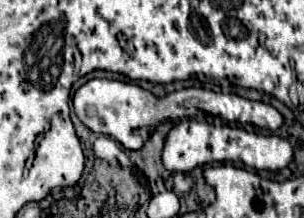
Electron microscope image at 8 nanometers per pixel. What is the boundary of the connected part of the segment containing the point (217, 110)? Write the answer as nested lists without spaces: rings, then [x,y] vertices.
[[[90,79],[82,87],[76,89],[72,97],[74,111],[78,119],[92,129],[94,133],[110,135],[126,149],[140,149],[158,123],[164,119],[180,119],[180,117],[196,117],[200,113],[220,117],[222,120],[236,125],[256,125],[260,129],[276,131],[282,125],[282,115],[270,104],[261,101],[248,101],[236,94],[208,91],[208,89],[180,89],[164,99],[154,97],[150,91],[138,85],[116,81],[116,79]]]

